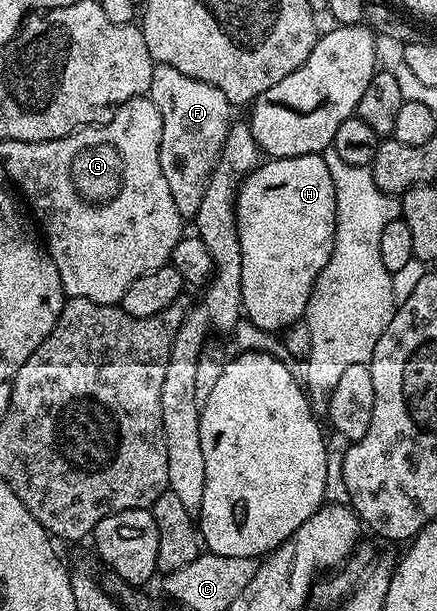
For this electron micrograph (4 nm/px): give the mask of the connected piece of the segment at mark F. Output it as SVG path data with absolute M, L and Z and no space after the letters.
M155 65L152 72L148 97L152 104L156 104L162 121L158 159L160 169L164 171L164 180L168 180L176 212L180 212L183 219L193 219L200 212L204 188L208 188L208 180L222 155L222 145L226 143L226 134L230 131L230 101L220 88L204 84L204 80L192 80L192 76L184 76L184 72L176 72L176 68L171 66L159 65Z

